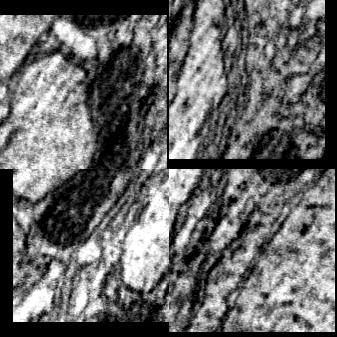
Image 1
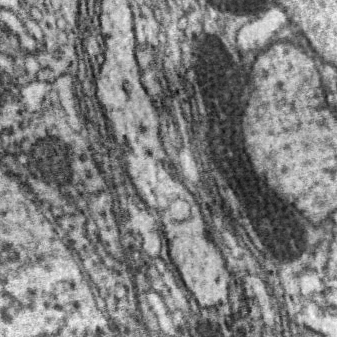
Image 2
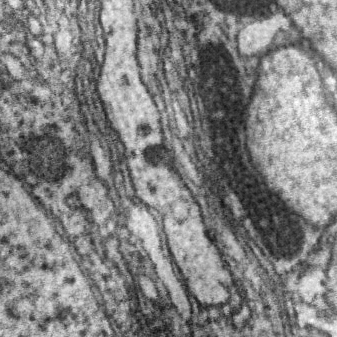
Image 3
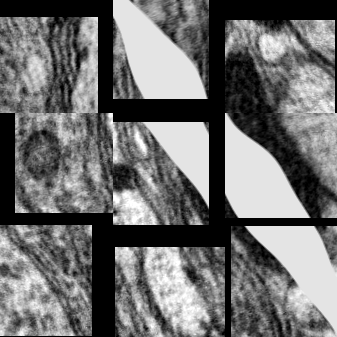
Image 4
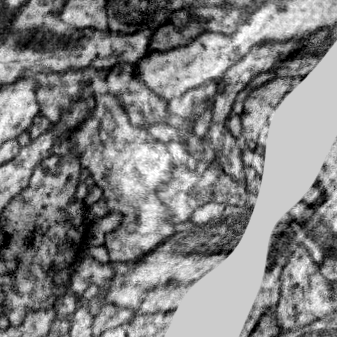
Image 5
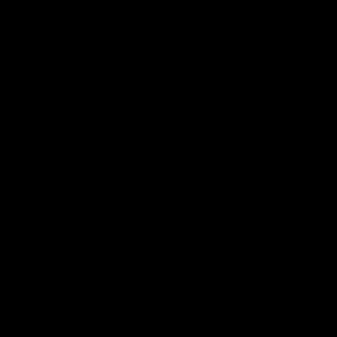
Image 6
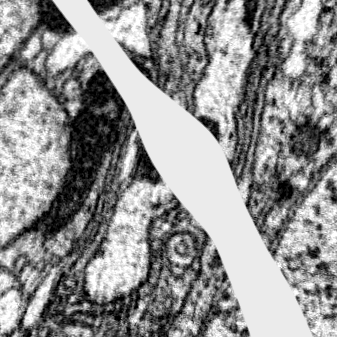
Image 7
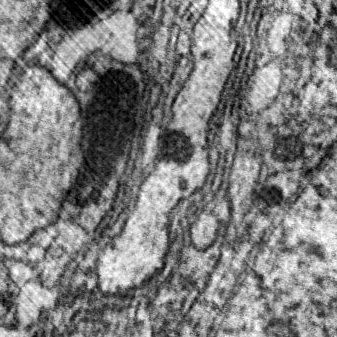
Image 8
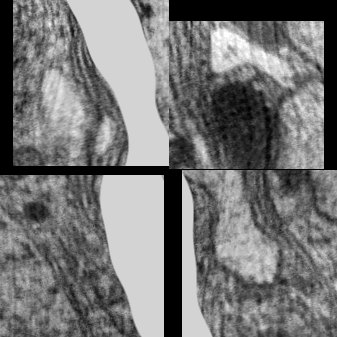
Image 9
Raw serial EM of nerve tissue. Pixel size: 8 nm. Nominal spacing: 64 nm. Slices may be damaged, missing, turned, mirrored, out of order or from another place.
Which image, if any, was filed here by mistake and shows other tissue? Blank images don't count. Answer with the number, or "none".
5

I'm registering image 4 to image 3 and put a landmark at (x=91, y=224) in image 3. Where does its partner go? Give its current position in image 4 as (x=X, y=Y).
(x=48, y=236)

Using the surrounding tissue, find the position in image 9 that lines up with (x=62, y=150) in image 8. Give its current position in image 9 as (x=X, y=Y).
(x=296, y=156)

